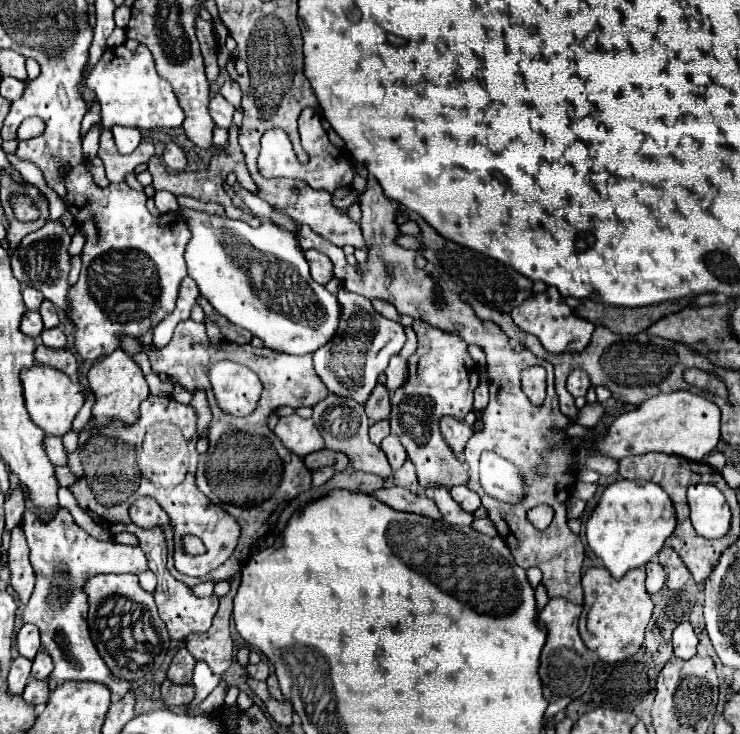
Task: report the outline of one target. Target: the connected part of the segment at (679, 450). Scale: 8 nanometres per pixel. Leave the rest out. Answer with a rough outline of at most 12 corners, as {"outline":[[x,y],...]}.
{"outline":[[678,390],[618,416],[578,446],[622,460],[664,452],[702,462],[720,440],[720,408]]}

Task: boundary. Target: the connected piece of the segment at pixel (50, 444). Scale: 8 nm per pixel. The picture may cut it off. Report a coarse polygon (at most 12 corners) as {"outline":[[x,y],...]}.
{"outline":[[46,436],[46,456],[54,466],[66,464],[66,450],[58,436]]}

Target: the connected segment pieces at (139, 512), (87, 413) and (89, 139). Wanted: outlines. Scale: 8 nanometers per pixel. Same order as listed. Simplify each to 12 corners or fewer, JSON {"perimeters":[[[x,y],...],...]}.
{"perimeters":[[[152,498],[130,506],[130,518],[148,530],[148,516],[162,518],[162,508]],[[86,398],[72,423],[73,431],[82,430],[92,417],[94,398]],[[94,124],[82,138],[82,152],[88,160],[98,154],[100,126]]]}

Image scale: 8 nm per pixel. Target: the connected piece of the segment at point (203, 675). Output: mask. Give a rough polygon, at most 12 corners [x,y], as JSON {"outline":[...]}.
{"outline":[[206,664],[194,668],[194,700],[198,706],[218,685],[220,675]]}

